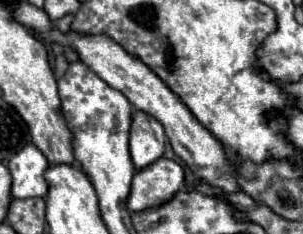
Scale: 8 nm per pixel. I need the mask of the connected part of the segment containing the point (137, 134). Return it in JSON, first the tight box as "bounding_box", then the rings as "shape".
{"bounding_box":[131,112,165,170],"shape":[[[137,112],[131,128],[131,160],[135,170],[143,170],[163,156],[165,150],[165,132],[163,126],[149,114]]]}

